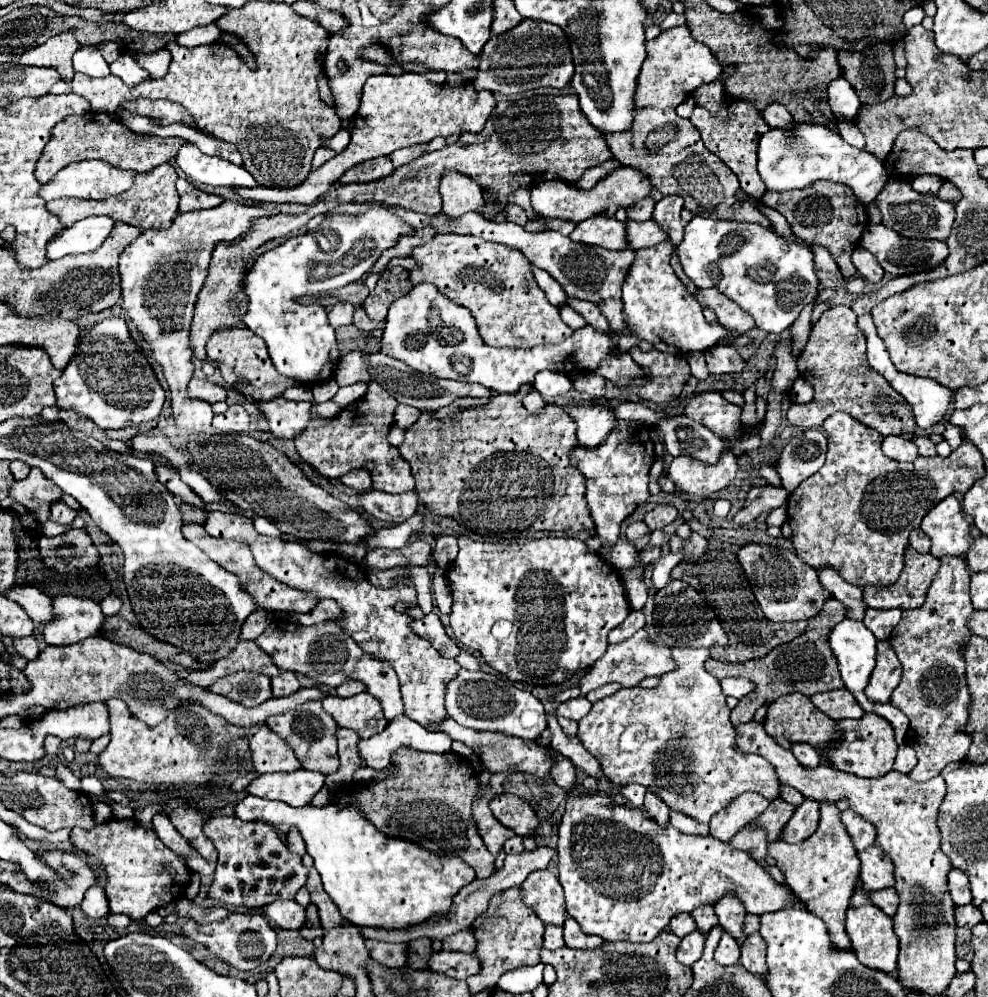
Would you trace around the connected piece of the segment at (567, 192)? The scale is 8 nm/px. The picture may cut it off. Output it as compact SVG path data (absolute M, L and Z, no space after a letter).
M618 166L616 170L612 170L610 174L606 174L602 180L598 180L598 184L590 190L582 190L576 188L572 184L566 184L562 180L544 180L538 182L532 190L530 190L530 200L532 200L532 208L536 214L544 216L544 218L558 218L558 220L568 220L568 222L582 222L586 218L592 218L596 214L606 212L608 208L616 206L616 208L630 208L636 202L644 200L650 196L654 184L650 182L650 178L632 168L632 166Z

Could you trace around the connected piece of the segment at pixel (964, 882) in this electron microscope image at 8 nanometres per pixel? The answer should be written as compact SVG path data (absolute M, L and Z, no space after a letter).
M956 868L950 870L950 874L948 874L948 890L950 890L952 900L954 900L956 906L972 902L970 882L968 882L968 876L962 870L956 870Z

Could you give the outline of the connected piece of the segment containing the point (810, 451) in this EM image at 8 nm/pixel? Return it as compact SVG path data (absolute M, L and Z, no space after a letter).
M814 428L788 440L778 458L778 476L786 492L794 492L804 478L816 474L824 466L826 442L826 436Z

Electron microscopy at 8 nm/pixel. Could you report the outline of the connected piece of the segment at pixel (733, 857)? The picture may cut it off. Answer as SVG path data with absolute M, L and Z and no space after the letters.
M606 794L570 796L560 822L558 838L558 880L566 896L566 912L586 934L602 936L606 942L652 942L680 912L692 912L702 904L714 904L726 892L734 892L750 914L776 912L794 906L800 898L784 884L778 884L764 866L746 852L732 850L728 842L712 836L688 836L674 826L662 828L636 808L612 804Z

